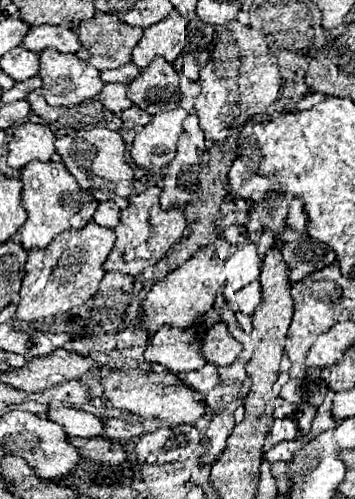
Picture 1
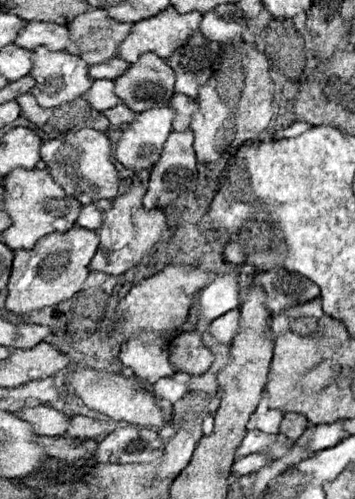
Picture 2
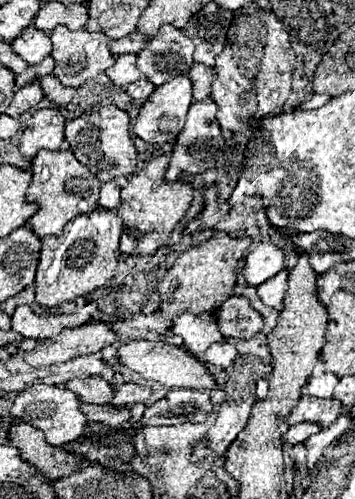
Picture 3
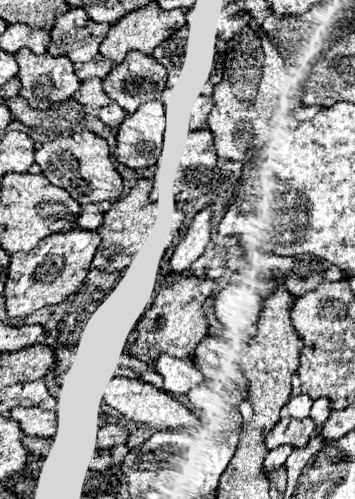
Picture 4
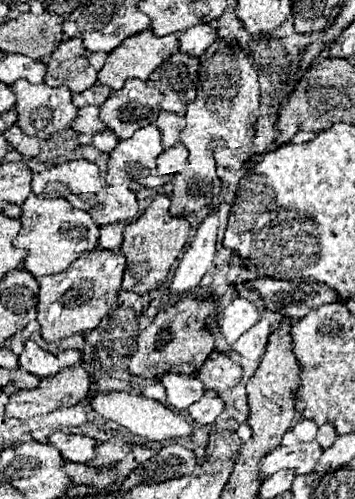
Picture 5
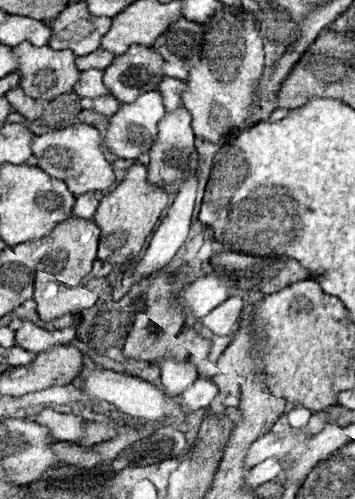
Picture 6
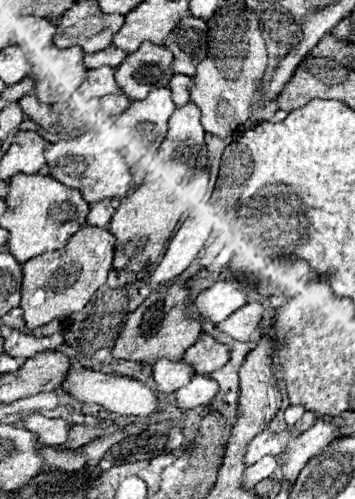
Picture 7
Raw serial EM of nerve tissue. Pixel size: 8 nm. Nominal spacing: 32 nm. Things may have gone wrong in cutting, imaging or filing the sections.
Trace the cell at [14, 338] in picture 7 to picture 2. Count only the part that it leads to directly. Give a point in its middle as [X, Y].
[15, 336]

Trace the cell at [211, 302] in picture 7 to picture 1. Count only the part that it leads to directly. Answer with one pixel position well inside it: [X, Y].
[243, 267]

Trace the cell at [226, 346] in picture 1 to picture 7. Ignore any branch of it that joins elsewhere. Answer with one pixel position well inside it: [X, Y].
[208, 355]

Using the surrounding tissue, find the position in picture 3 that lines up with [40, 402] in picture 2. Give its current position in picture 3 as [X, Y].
[90, 374]

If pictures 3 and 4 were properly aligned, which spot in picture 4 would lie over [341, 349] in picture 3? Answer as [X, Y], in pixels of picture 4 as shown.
[318, 372]

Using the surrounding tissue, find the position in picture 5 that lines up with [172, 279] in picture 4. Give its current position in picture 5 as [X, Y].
[178, 293]

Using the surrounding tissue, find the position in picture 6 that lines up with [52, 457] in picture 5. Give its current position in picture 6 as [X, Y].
[45, 435]

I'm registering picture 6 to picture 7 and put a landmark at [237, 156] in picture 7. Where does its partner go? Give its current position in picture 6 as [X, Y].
[229, 159]

